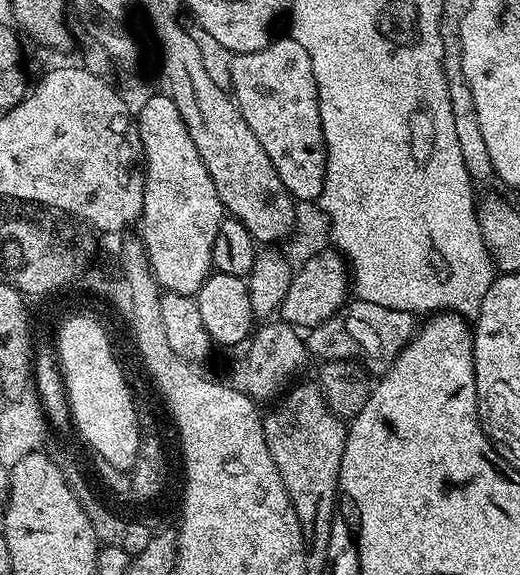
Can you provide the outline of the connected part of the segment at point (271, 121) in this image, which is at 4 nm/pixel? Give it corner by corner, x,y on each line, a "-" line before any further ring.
285,35
270,40
259,51
238,53
231,63
232,100
237,102
237,110
247,119
247,127
251,127
251,135
263,143
263,151
267,151
267,159
275,167
279,179
283,179
283,187
293,197
294,202
316,202
323,191
325,172
327,171
327,151
323,139
323,127
319,119
319,103
317,102
317,84
311,71
311,59
303,47
299,47
292,35

